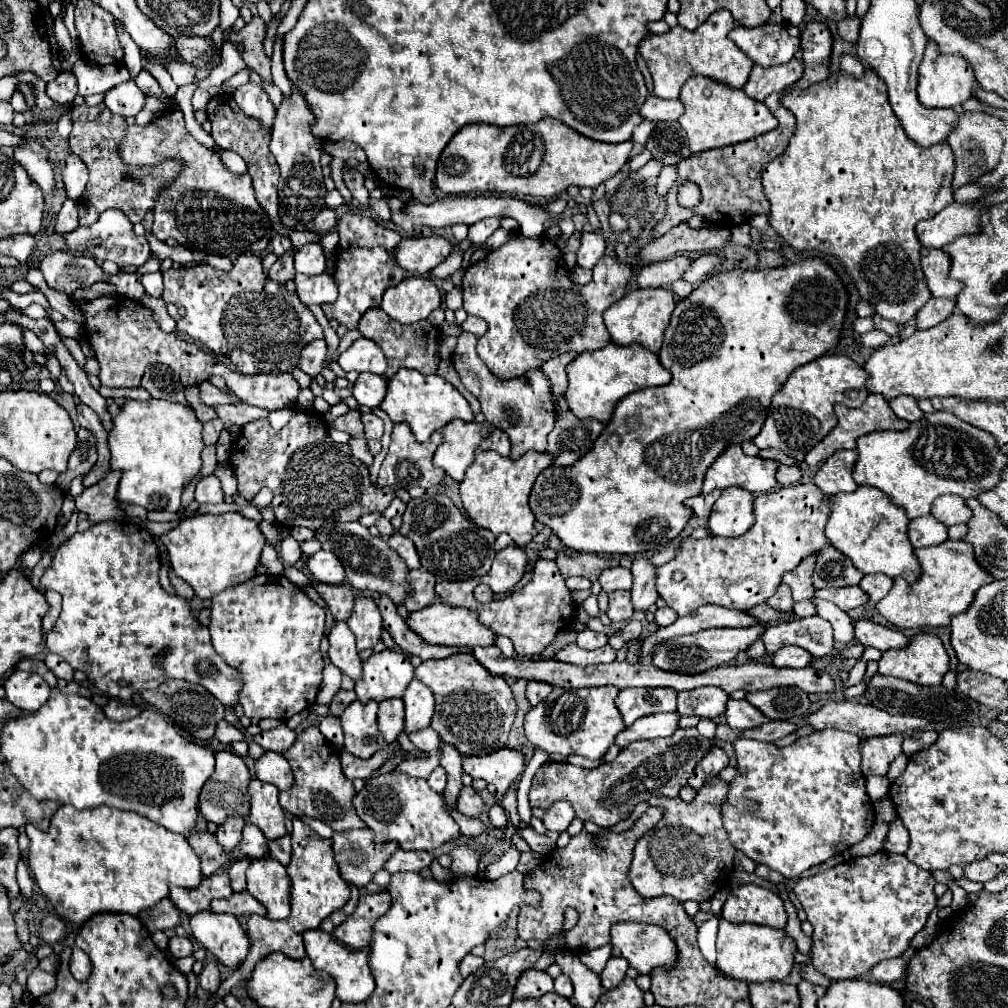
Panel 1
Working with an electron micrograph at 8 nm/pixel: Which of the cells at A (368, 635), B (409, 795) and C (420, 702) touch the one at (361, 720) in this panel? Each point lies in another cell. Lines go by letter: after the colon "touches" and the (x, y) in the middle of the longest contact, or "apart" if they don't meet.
A: apart
B: apart
C: apart

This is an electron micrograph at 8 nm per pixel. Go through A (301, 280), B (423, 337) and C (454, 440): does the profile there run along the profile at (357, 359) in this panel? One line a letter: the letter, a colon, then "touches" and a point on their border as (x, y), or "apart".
A: apart
B: touches (381, 351)
C: apart

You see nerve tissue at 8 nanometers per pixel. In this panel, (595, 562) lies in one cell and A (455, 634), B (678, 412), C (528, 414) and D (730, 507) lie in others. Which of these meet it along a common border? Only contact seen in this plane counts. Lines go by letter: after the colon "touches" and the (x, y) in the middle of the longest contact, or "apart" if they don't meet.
A: apart
B: touches (598, 554)
C: apart
D: apart

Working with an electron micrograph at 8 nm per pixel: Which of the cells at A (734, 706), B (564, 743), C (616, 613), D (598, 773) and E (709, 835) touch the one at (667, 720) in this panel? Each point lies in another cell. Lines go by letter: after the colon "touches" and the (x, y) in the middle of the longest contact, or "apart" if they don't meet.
A: apart
B: touches (618, 733)
C: apart
D: touches (650, 739)
E: apart

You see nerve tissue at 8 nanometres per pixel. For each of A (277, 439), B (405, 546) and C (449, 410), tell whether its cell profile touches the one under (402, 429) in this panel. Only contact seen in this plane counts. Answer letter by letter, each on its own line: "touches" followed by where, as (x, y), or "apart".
A: touches (386, 485)
B: apart
C: touches (413, 434)

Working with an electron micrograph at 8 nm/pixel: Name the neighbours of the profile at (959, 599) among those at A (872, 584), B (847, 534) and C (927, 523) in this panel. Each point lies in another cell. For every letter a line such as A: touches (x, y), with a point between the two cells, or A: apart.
A: touches (886, 593)
B: touches (920, 571)
C: touches (931, 546)

